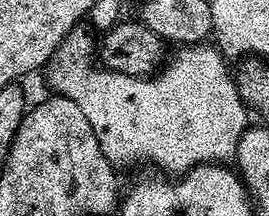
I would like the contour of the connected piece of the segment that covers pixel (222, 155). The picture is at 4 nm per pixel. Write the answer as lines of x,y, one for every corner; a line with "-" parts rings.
78,25
69,32
69,36
61,42
59,49
44,68
43,76
53,86
52,90
56,94
65,95
75,101
75,105
79,105
79,110
83,112
83,117
87,117
91,129
95,129
95,141
99,141
103,157
107,157
114,168
122,169
128,163
146,159
147,162
162,167
165,170
162,172
184,173
203,163
224,164
236,156
239,137
243,137
250,122
250,112
241,99
230,64
216,46
182,46
182,59
170,67
162,66
152,77
124,75
104,69
89,71
89,58
92,55
94,58
95,43
94,40
93,43
89,40
89,35
83,28
84,26

